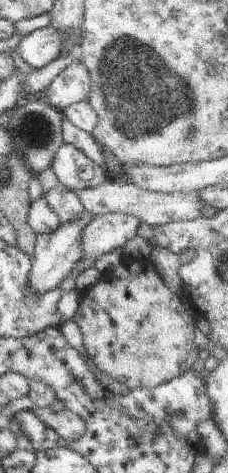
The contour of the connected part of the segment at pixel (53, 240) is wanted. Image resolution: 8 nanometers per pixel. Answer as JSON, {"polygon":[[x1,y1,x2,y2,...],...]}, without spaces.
{"polygon":[[91,212,82,213,77,219,69,223,59,224,57,229,36,235,36,246,29,283,34,296,50,295,58,291,60,283,73,271,75,264,81,261,82,242,84,241,84,227,94,218]]}

